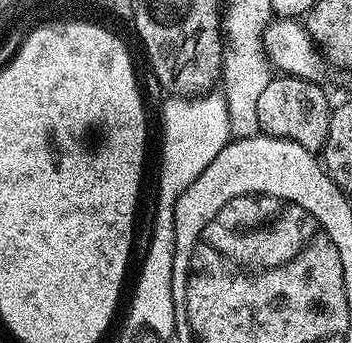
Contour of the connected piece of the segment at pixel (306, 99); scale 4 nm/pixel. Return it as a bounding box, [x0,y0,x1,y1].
[257,74,333,152]

